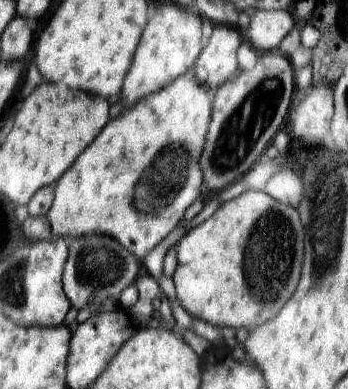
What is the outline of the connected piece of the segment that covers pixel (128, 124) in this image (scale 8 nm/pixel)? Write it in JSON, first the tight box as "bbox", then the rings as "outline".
{"bbox":[46,71,212,329],"outline":[[[194,71],[177,77],[171,85],[161,91],[139,99],[131,109],[123,109],[117,119],[111,119],[105,129],[91,141],[91,145],[75,159],[75,163],[54,183],[56,192],[52,209],[46,215],[51,224],[51,236],[71,236],[72,239],[85,235],[105,235],[116,239],[123,247],[137,256],[141,267],[141,278],[135,285],[139,292],[137,303],[127,309],[134,321],[133,329],[145,326],[152,317],[153,299],[159,296],[159,285],[145,267],[145,255],[181,221],[185,209],[199,195],[205,181],[200,158],[207,142],[209,123],[212,121],[212,99],[209,89],[197,83]]]}

